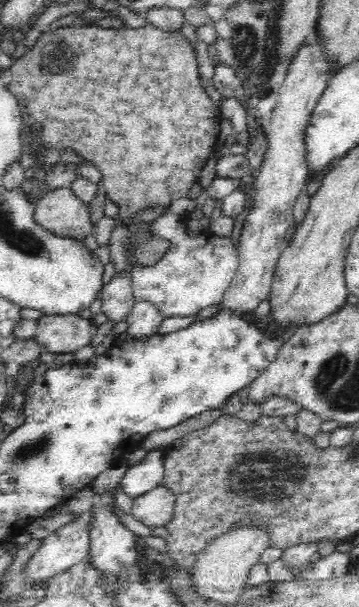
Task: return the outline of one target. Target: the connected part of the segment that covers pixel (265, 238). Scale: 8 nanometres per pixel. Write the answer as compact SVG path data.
M310 41L298 51L294 62L288 67L287 77L281 85L277 106L271 115L268 137L267 157L263 162L256 181L249 187L255 192L254 205L247 215L238 243L238 270L231 285L219 301L219 310L209 318L219 314L237 314L244 317L263 301L268 299L276 265L281 252L288 245L295 226L294 207L300 191L312 177L307 152L307 127L311 127L313 111L319 98L328 85L327 75L323 73L323 58Z

